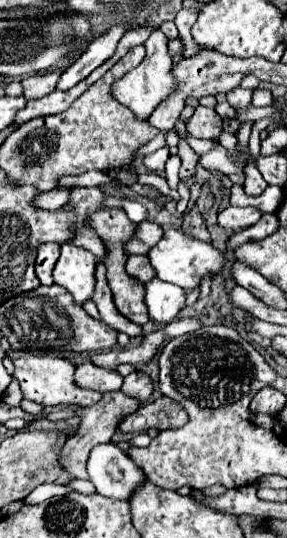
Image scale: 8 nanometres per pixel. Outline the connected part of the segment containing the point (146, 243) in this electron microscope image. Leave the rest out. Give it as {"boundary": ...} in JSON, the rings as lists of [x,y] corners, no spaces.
{"boundary":[[[141,221],[135,225],[135,233],[131,235],[131,239],[125,241],[127,243],[125,251],[145,255],[153,245],[157,245],[161,235],[163,235],[161,225],[157,225],[153,221]]]}

